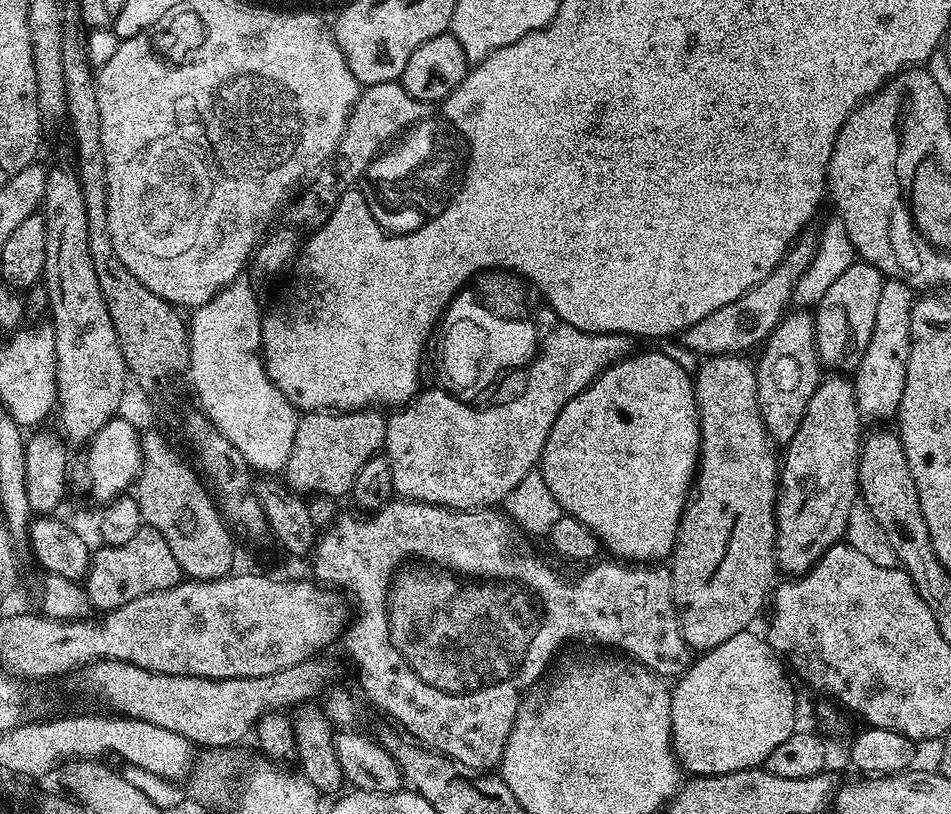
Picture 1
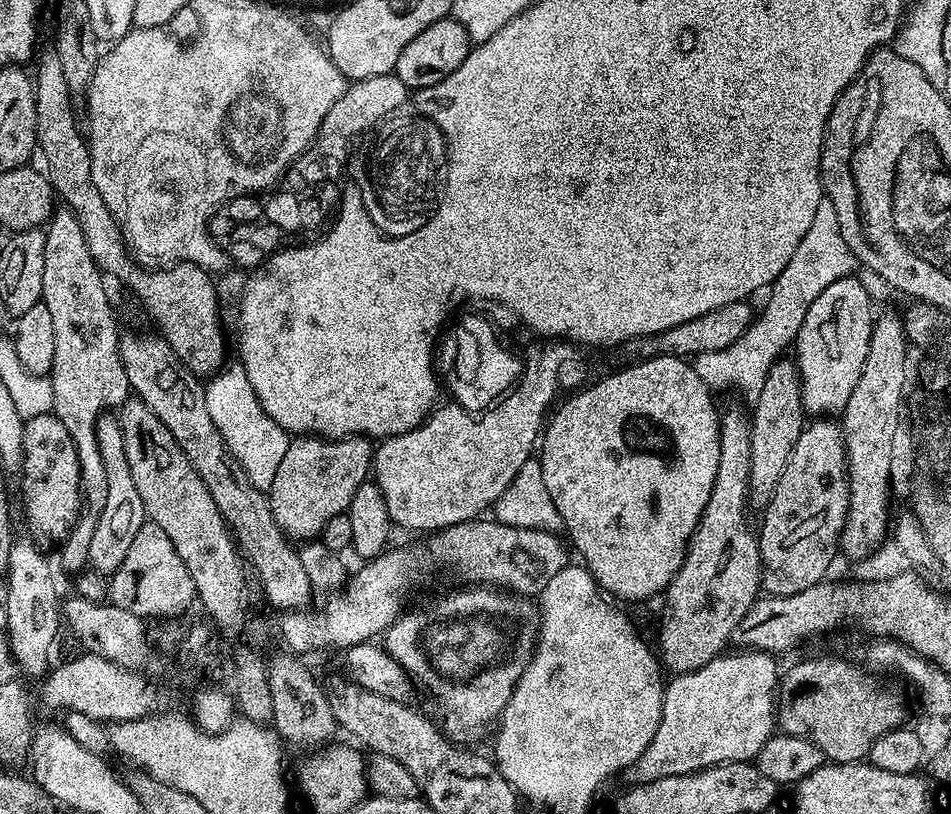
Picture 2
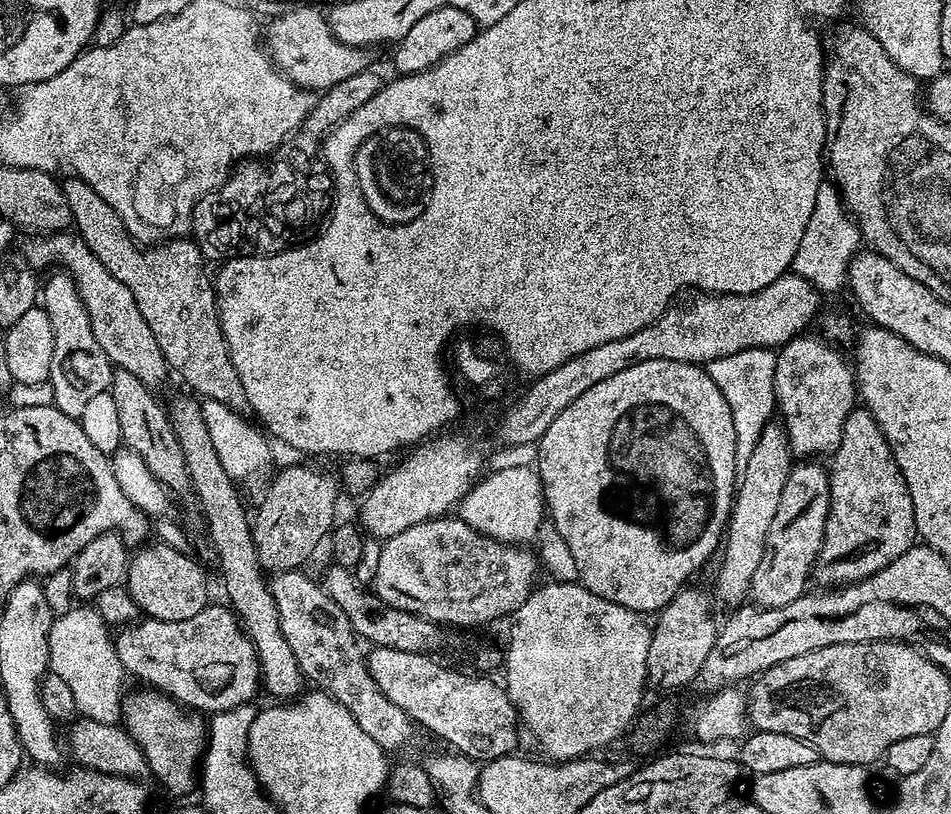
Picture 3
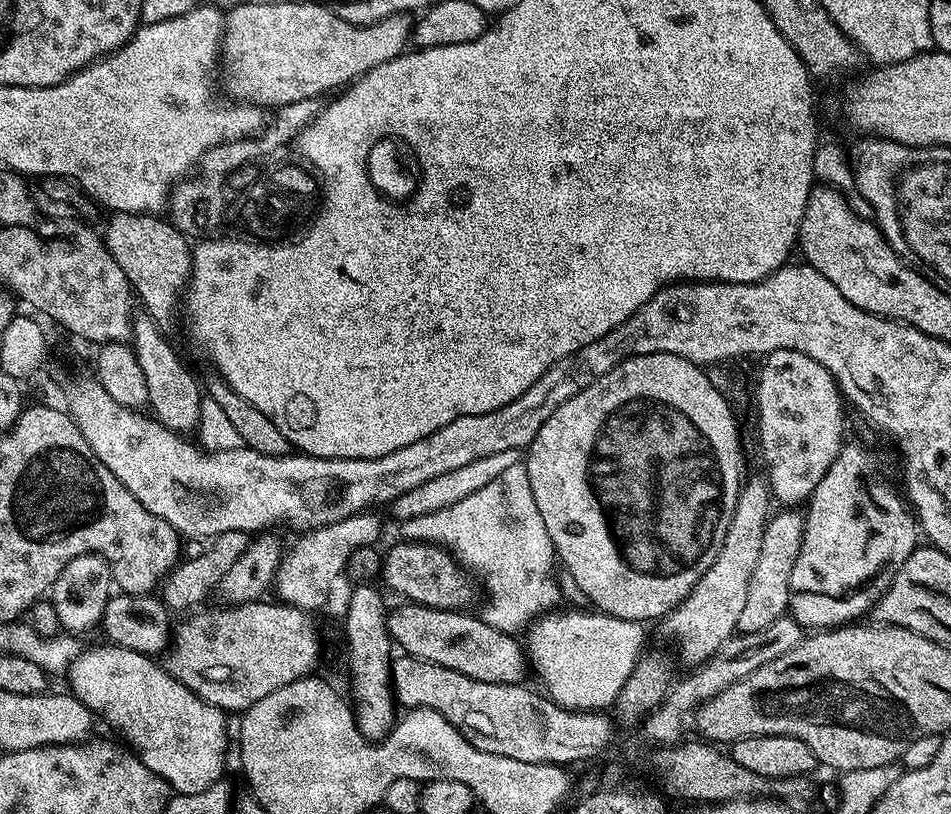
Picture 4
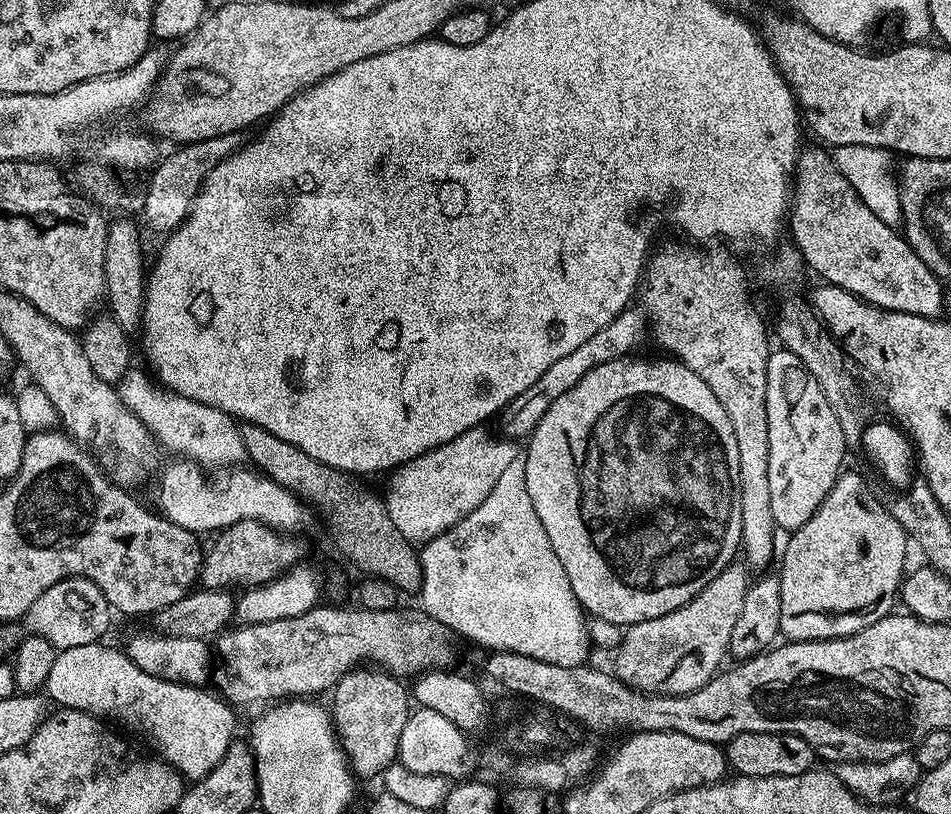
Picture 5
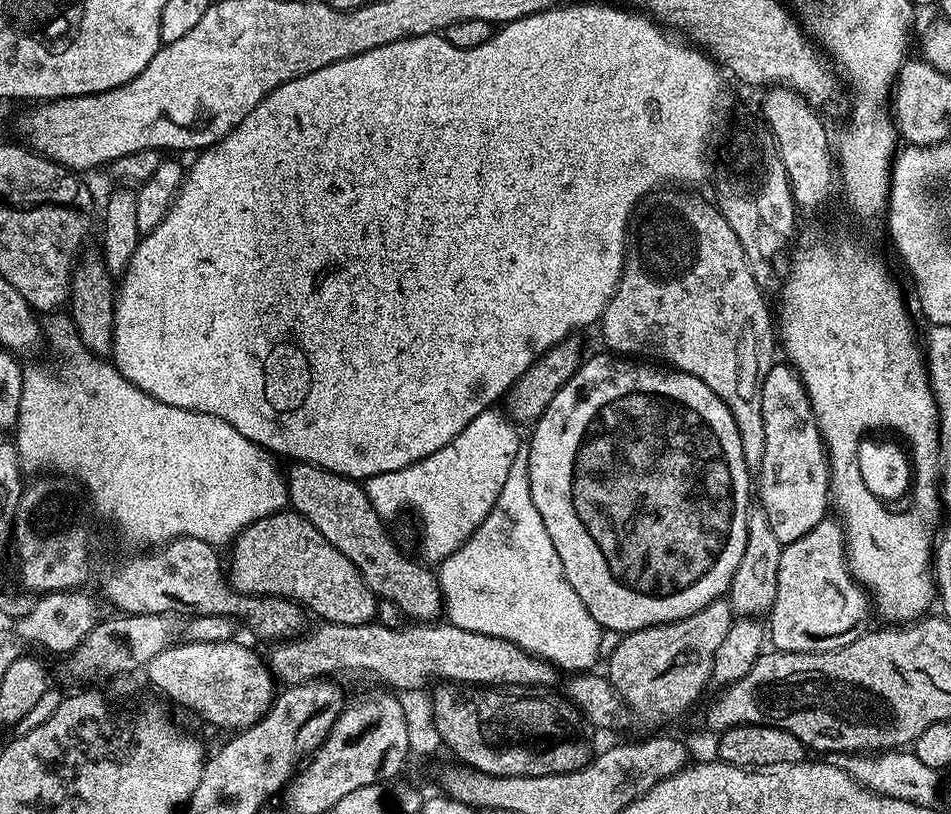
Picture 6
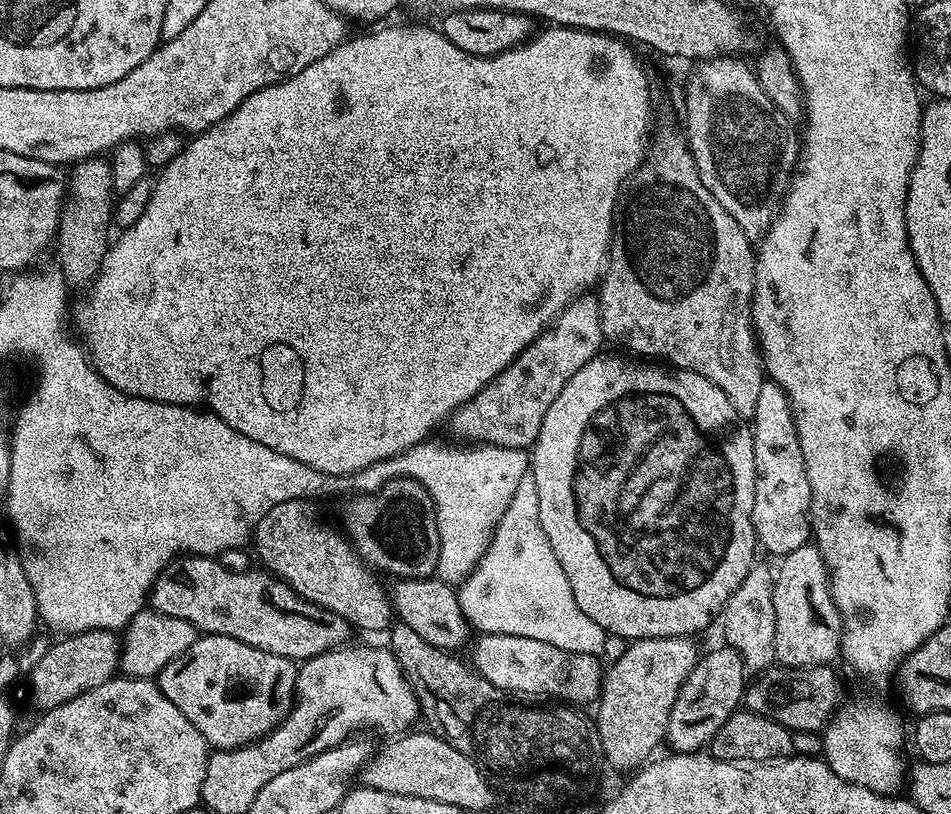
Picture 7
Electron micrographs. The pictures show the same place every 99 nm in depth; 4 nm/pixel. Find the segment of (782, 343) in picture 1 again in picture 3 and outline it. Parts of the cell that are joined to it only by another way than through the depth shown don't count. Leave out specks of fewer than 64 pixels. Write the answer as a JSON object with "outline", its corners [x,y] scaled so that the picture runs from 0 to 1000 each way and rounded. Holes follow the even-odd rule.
{"outline":[[[809,518],[794,544],[784,580],[775,593],[770,630],[766,634],[763,657],[759,663],[757,700],[753,705],[751,732],[756,741],[758,737],[767,742],[767,748],[773,749],[788,736],[793,700],[797,700],[797,690],[801,690],[801,681],[805,676],[805,656],[810,656],[814,630],[818,628],[818,617],[822,617],[822,601],[826,597],[826,587],[834,569],[833,550],[829,547],[823,520]]]}

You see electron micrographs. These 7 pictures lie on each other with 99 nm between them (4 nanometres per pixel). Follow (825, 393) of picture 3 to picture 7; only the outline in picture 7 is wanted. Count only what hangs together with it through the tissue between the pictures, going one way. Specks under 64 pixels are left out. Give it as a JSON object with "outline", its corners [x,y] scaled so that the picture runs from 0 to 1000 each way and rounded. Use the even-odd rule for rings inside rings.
{"outline":[[[804,466],[797,495],[789,514],[793,543],[793,627],[791,640],[798,672],[815,686],[822,686],[851,667],[854,641],[852,630],[852,587],[848,587],[848,568],[843,568],[843,548],[839,548],[839,528],[835,523],[833,500],[826,484],[814,468]]]}

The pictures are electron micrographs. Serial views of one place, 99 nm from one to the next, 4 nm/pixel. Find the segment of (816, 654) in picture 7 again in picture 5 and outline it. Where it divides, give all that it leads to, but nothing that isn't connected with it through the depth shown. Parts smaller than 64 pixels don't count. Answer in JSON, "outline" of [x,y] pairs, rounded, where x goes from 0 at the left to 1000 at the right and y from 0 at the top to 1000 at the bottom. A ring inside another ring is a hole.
{"outline":[[[884,579],[883,586],[879,588],[877,597],[873,602],[873,607],[869,607],[864,622],[860,622],[860,627],[856,627],[856,636],[852,636],[852,641],[848,641],[848,646],[836,650],[830,657],[833,660],[830,661],[829,670],[825,673],[823,670],[822,683],[824,678],[824,690],[821,693],[820,699],[818,699],[820,719],[822,720],[822,759],[820,760],[820,774],[830,787],[872,786],[873,784],[885,784],[894,779],[902,779],[902,774],[906,774],[911,769],[923,764],[928,757],[935,756],[941,748],[938,746],[944,742],[944,729],[953,706],[951,692],[955,688],[955,666],[957,666],[957,658],[952,654],[945,640],[937,634],[933,623],[926,615],[925,619],[921,615],[921,609],[917,606],[916,597],[902,581],[892,579]]]}

